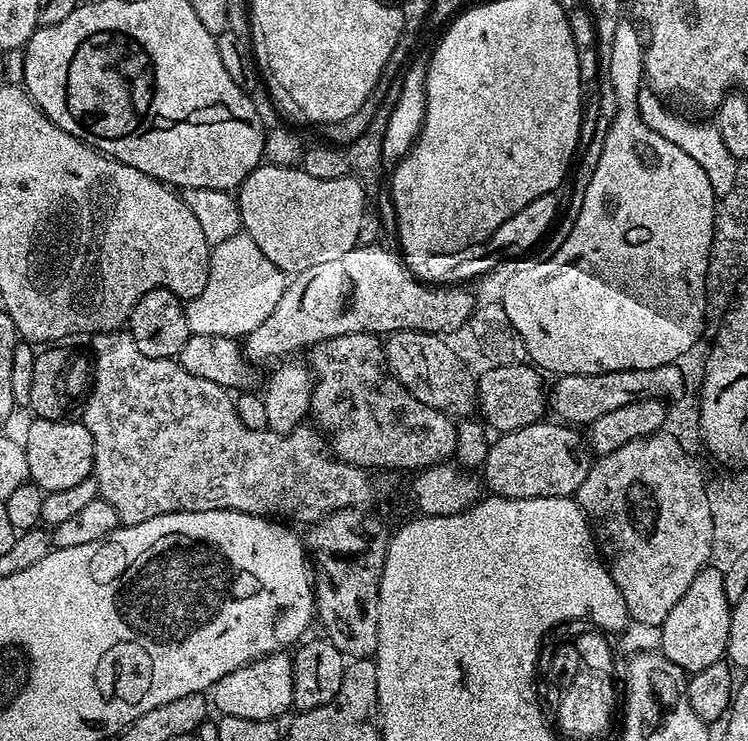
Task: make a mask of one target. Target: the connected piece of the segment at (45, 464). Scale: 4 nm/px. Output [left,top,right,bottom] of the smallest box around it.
[22,418,94,493]

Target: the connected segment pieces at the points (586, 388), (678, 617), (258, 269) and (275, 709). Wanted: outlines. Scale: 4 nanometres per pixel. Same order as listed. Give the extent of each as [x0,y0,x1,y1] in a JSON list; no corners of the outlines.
[[550,363,685,426],[660,566,731,672],[187,232,287,338],[210,650,292,721]]

